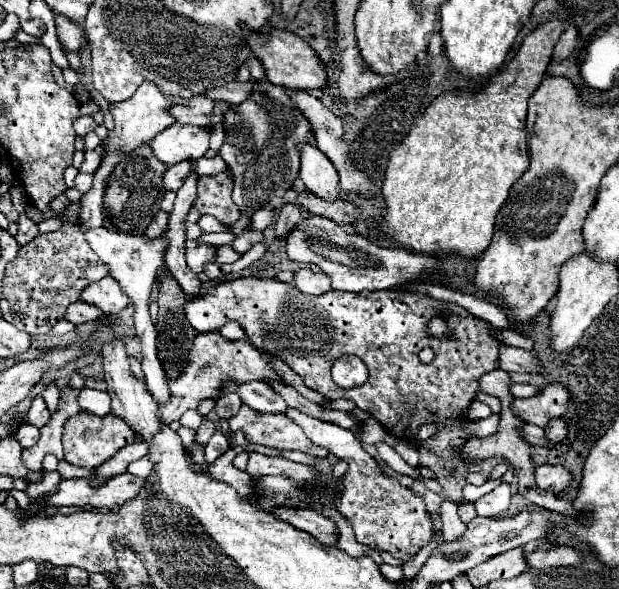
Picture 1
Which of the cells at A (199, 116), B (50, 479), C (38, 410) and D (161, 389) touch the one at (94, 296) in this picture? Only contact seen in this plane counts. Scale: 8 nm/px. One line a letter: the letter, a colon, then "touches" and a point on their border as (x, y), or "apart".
A: apart
B: apart
C: apart
D: touches (120, 287)

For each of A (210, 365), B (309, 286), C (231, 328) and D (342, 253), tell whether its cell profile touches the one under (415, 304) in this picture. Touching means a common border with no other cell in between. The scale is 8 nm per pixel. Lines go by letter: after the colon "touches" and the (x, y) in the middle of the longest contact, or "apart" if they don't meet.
A: touches (257, 347)
B: touches (307, 293)
C: touches (238, 323)
D: touches (363, 291)

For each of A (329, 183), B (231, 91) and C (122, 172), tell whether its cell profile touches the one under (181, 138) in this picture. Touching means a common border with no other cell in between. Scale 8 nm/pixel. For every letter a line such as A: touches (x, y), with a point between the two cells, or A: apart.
A: apart
B: apart
C: touches (156, 157)

